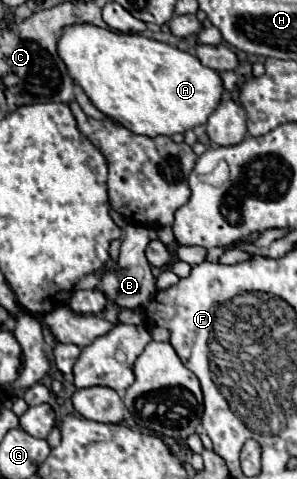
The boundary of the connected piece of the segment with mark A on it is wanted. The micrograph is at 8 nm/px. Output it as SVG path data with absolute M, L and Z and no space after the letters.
M76 24L62 32L58 40L58 54L66 62L74 82L82 86L96 108L140 136L156 138L194 130L196 126L208 122L208 116L218 108L224 96L224 82L216 70L202 66L202 62L190 52L140 34L120 34L92 24Z

